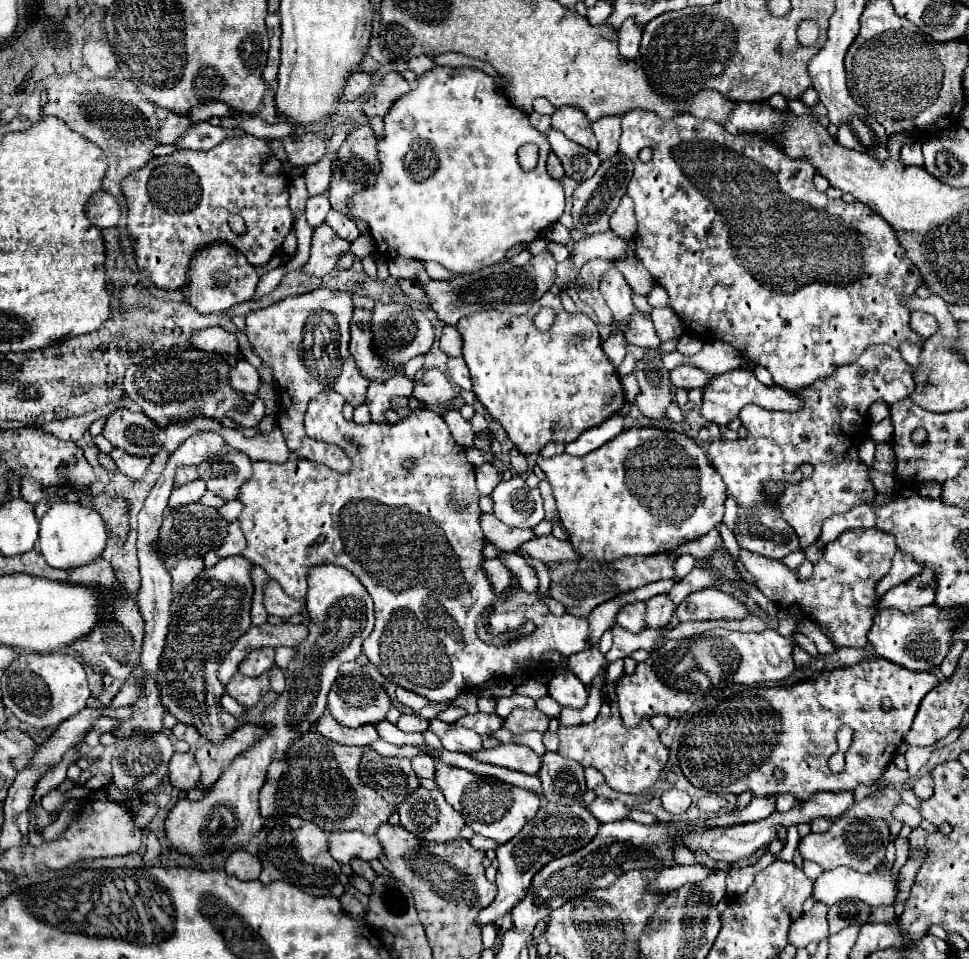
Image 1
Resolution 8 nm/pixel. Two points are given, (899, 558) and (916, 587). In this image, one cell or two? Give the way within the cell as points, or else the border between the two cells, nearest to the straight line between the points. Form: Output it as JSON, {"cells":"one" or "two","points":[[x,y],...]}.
{"cells":"two","points":[[879,598],[882,598],[892,587],[897,587],[900,583],[905,583],[912,579],[913,576],[921,573],[921,570]]}

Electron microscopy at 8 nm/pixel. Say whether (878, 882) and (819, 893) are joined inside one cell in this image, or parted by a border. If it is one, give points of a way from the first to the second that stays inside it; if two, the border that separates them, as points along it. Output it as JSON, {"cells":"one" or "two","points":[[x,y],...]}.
{"cells":"one","points":[[848,887]]}

